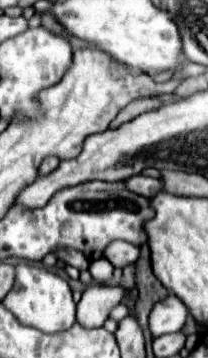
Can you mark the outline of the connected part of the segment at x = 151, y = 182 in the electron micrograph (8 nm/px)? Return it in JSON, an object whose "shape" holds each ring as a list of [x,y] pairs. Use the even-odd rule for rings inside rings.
{"shape":[[[143,174],[131,176],[129,180],[125,180],[125,186],[129,186],[131,192],[137,192],[139,196],[145,196],[145,198],[151,198],[153,194],[163,190],[163,184],[161,184],[159,178],[149,178],[149,176],[143,176]]]}

